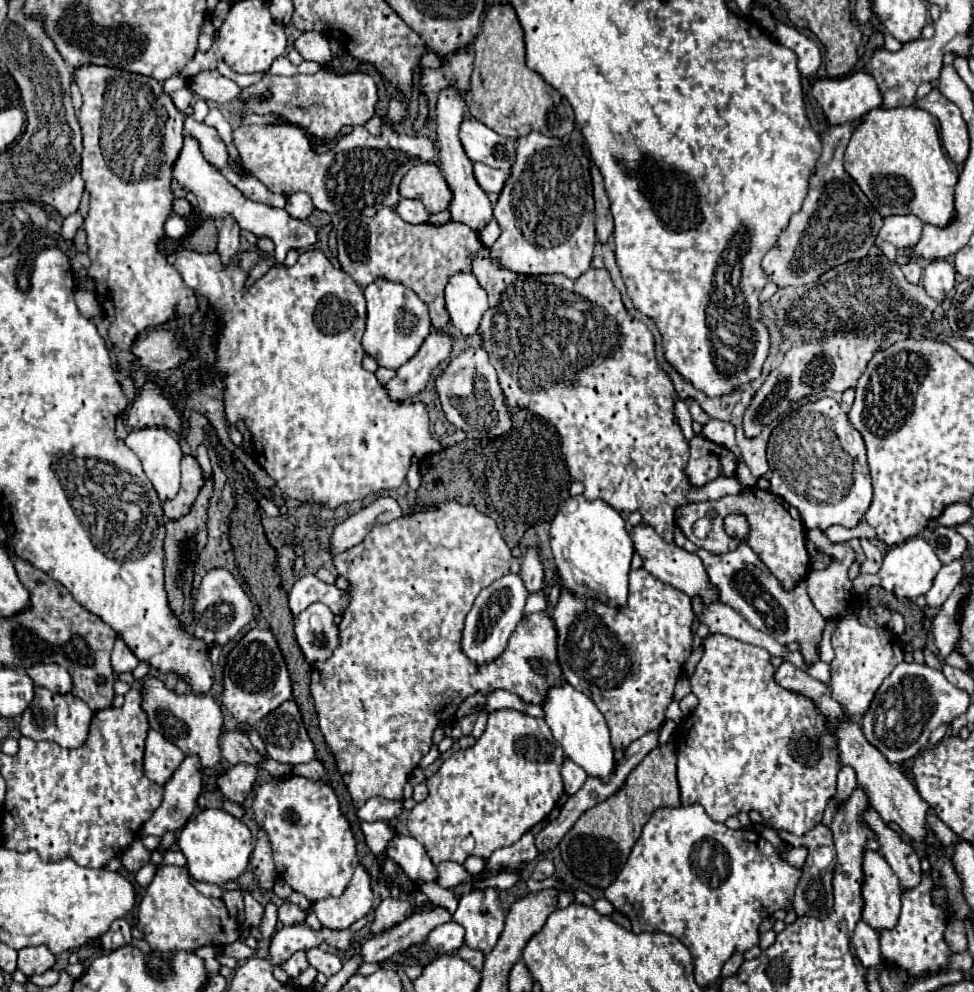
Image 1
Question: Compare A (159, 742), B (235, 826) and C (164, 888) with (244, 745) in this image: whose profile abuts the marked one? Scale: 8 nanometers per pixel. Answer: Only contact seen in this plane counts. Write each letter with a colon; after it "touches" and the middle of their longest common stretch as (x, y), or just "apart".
A: apart
B: apart
C: apart

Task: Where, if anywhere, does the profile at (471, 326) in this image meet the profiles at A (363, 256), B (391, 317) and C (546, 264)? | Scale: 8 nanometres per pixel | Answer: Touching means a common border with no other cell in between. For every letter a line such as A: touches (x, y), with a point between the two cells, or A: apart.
A: touches (444, 294)
B: apart
C: apart

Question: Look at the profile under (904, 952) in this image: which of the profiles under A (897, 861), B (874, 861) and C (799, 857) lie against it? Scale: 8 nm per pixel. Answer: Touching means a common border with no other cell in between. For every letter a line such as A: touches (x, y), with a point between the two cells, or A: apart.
A: touches (916, 885)
B: touches (898, 915)
C: apart

